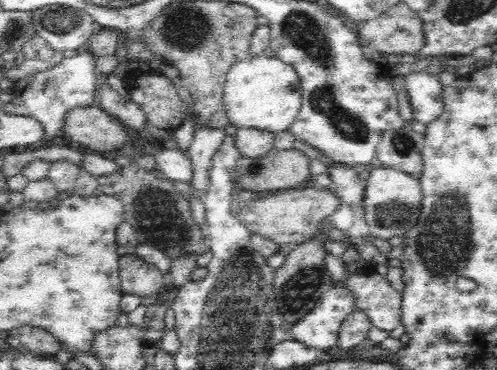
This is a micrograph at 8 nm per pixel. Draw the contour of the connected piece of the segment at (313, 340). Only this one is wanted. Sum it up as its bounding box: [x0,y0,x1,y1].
[290,249,356,352]

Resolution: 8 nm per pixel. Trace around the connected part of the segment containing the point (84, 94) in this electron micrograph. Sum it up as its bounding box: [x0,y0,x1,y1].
[4,52,98,138]

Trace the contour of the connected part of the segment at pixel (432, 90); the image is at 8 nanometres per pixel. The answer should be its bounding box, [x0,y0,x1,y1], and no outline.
[404,72,443,125]

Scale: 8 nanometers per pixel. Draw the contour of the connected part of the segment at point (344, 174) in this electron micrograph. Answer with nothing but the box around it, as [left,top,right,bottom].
[327,162,366,214]

